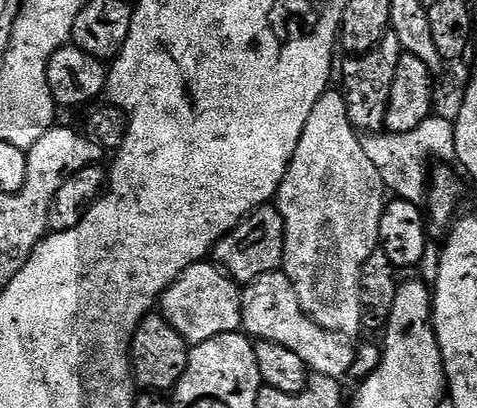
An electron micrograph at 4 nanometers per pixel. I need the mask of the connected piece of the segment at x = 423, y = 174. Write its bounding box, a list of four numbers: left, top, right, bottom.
[359,115,456,204]

